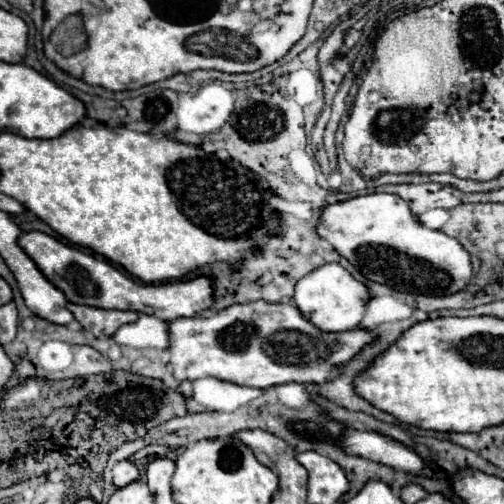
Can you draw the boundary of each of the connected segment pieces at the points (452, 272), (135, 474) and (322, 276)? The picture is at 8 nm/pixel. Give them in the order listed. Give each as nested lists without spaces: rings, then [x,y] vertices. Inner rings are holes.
[[[368,193],[326,205],[316,233],[362,271],[366,279],[384,283],[396,291],[448,295],[464,289],[472,275],[466,249],[454,237],[422,227],[398,195]]]
[[[124,459],[124,461],[118,461],[114,465],[114,469],[112,469],[112,483],[116,487],[124,487],[124,485],[136,481],[136,479],[140,479],[140,471],[138,471],[138,467],[134,463]]]
[[[326,263],[296,283],[294,301],[302,315],[318,325],[322,331],[348,331],[354,329],[366,315],[366,305],[370,301],[368,287],[354,279],[340,263]]]

